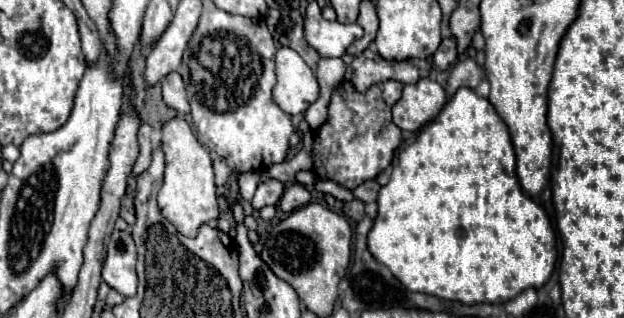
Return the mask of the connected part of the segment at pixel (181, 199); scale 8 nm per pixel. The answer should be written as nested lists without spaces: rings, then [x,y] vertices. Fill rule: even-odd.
[[[173,118],[163,126],[163,152],[165,152],[165,182],[159,190],[161,214],[187,238],[195,238],[201,224],[219,216],[217,188],[213,182],[211,156],[205,146],[195,138],[183,118]]]

